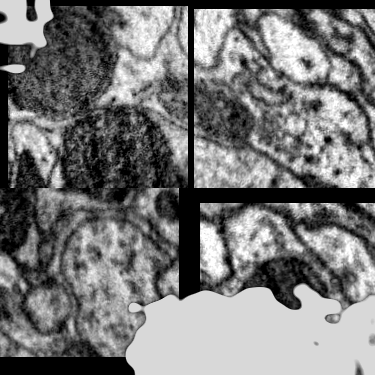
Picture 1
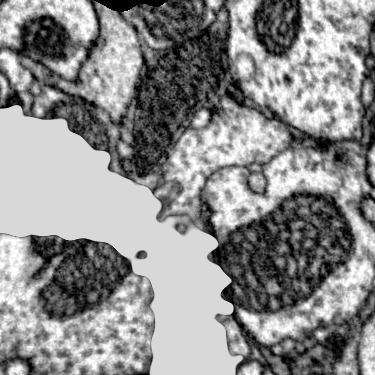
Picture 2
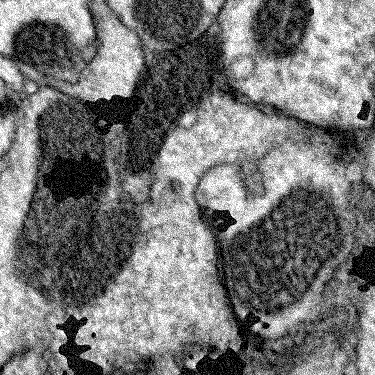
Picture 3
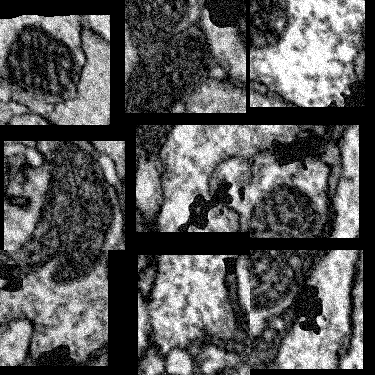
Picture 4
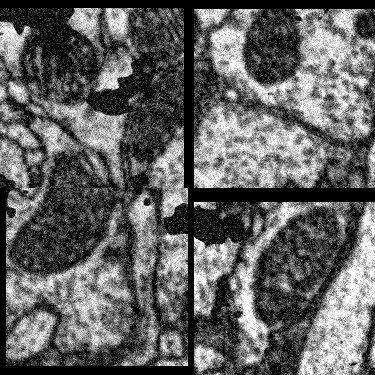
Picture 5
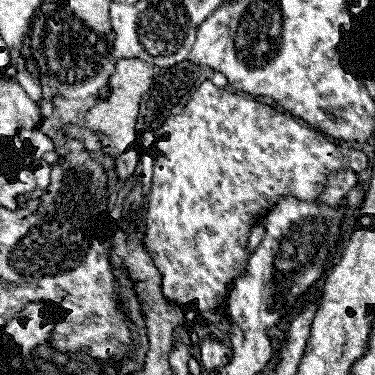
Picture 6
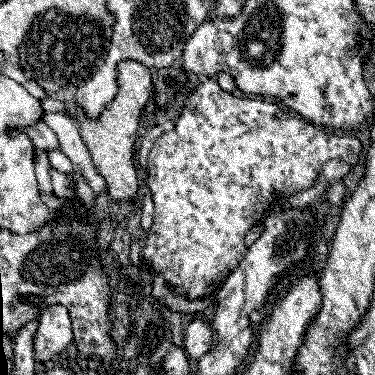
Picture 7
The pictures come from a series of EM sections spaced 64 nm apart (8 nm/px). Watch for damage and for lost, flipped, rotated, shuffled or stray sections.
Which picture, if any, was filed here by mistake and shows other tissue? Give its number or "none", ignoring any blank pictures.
1

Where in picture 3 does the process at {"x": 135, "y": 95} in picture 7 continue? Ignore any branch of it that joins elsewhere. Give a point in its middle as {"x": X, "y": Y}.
{"x": 107, "y": 85}

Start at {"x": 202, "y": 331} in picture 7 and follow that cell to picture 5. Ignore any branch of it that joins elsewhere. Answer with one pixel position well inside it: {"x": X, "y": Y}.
{"x": 204, "y": 358}

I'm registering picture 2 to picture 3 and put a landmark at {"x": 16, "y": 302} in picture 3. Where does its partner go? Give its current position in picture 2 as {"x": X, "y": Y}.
{"x": 13, "y": 302}

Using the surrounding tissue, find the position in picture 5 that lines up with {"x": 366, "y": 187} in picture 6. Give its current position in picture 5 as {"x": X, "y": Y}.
{"x": 363, "y": 181}

